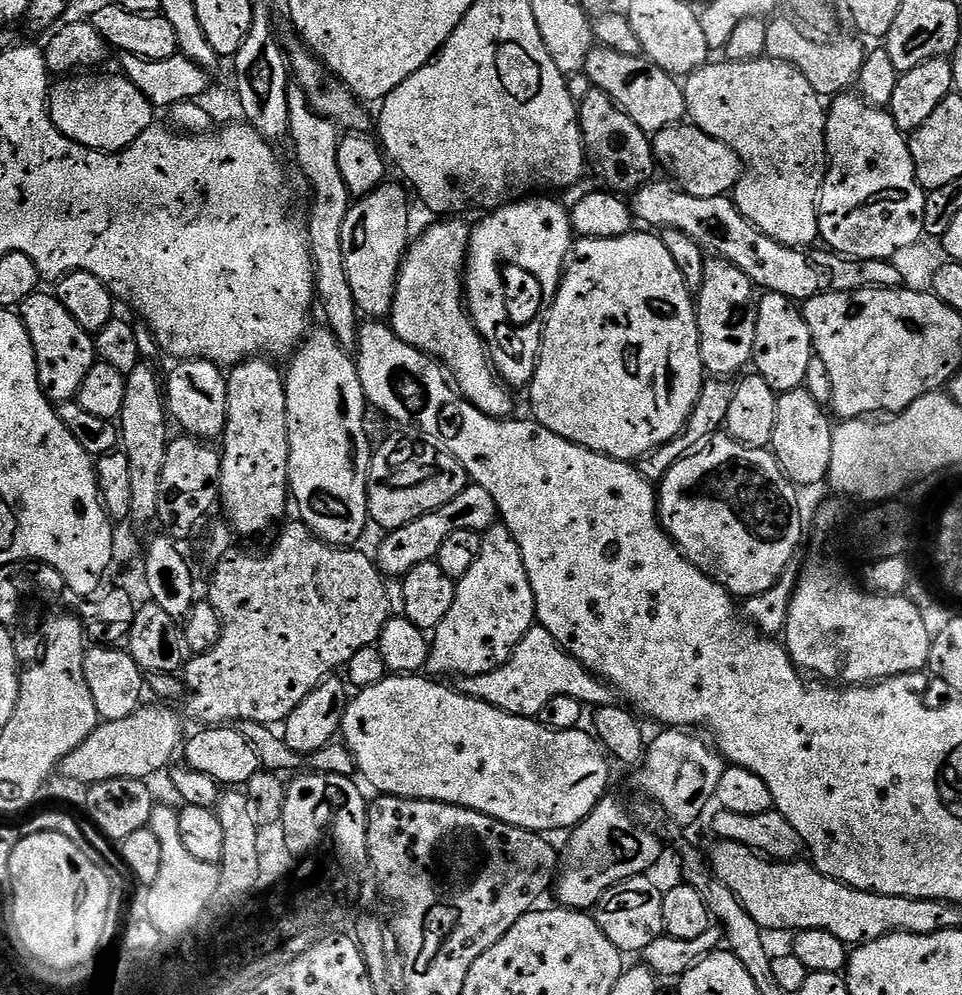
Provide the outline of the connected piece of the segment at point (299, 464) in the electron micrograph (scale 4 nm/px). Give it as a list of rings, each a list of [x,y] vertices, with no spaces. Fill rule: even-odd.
[[[327,326],[313,327],[308,335],[304,337],[299,348],[291,357],[288,372],[286,368],[286,410],[288,411],[288,437],[290,438],[290,462],[288,463],[288,487],[294,508],[300,511],[299,519],[311,530],[314,535],[320,537],[325,544],[333,546],[356,546],[359,545],[360,535],[364,527],[369,527],[370,517],[368,515],[368,468],[372,465],[373,445],[368,445],[368,428],[364,425],[364,408],[366,401],[362,382],[358,378],[355,359],[350,355],[349,349],[344,348],[334,338],[334,334]]]

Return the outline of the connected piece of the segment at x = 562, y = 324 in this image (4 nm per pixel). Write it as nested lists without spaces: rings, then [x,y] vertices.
[[[633,230],[618,238],[580,238],[575,241],[570,259],[564,269],[564,276],[560,279],[560,289],[550,301],[549,308],[552,309],[548,312],[548,321],[543,321],[542,324],[540,356],[536,359],[536,373],[532,375],[530,385],[530,391],[532,391],[531,415],[539,424],[546,426],[546,430],[583,448],[601,452],[602,455],[615,460],[629,462],[639,461],[655,452],[657,448],[671,444],[672,439],[679,432],[684,431],[684,425],[687,424],[690,414],[698,402],[706,379],[706,371],[700,353],[693,293],[688,291],[686,282],[682,278],[681,272],[678,271],[678,265],[674,263],[674,258],[670,258],[670,250],[666,250],[659,235],[648,232]]]

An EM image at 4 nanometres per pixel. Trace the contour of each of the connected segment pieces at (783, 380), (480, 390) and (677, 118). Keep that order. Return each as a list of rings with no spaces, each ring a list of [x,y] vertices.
[[[764,292],[756,305],[756,333],[751,358],[755,375],[763,378],[777,394],[789,392],[803,385],[806,369],[813,358],[810,326],[806,326],[803,311],[782,294]]]
[[[444,218],[439,222],[440,224],[432,224],[420,237],[411,241],[410,247],[404,253],[404,262],[400,265],[400,276],[396,280],[396,297],[392,303],[392,314],[390,317],[390,327],[392,331],[398,334],[398,338],[402,338],[402,342],[406,342],[410,346],[414,346],[420,352],[424,352],[430,357],[435,358],[447,371],[450,373],[451,379],[454,381],[455,387],[458,389],[461,396],[465,400],[470,401],[475,408],[482,410],[488,416],[499,416],[501,418],[508,418],[513,415],[512,412],[516,408],[516,400],[511,396],[509,385],[505,384],[496,374],[496,369],[492,366],[492,357],[488,352],[482,352],[482,346],[485,344],[484,339],[480,337],[480,331],[472,327],[472,317],[468,314],[466,307],[466,297],[464,294],[464,273],[466,271],[466,261],[468,258],[468,237],[470,235],[469,225],[464,225],[460,218]]]
[[[596,46],[586,58],[584,72],[592,87],[606,93],[643,132],[655,134],[685,119],[688,107],[681,81],[643,55],[627,56]]]

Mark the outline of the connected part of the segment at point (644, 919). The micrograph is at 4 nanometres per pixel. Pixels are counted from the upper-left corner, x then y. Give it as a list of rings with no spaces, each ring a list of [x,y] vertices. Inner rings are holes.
[[[645,874],[624,880],[606,890],[606,894],[602,894],[602,898],[596,903],[594,915],[602,934],[606,934],[606,938],[610,938],[610,942],[614,942],[614,946],[619,948],[621,953],[643,953],[644,948],[665,935],[662,918],[664,892],[652,878],[651,875]]]

